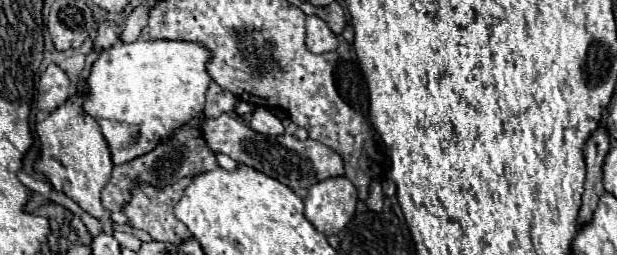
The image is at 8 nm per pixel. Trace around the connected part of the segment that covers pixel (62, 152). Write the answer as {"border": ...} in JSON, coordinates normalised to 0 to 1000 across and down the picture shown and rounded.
{"border":[[[147,200],[141,216],[141,255],[131,278],[125,318],[125,365],[115,388],[109,388],[99,420],[92,420],[86,443],[79,443],[76,467],[60,482],[66,616],[60,624],[57,663],[66,671],[83,710],[89,749],[105,757],[122,796],[128,796],[144,843],[164,859],[170,835],[164,804],[164,741],[173,718],[173,694],[180,694],[183,631],[160,482],[131,420],[135,396],[141,388],[141,302],[157,224],[160,224],[160,200]]]}

